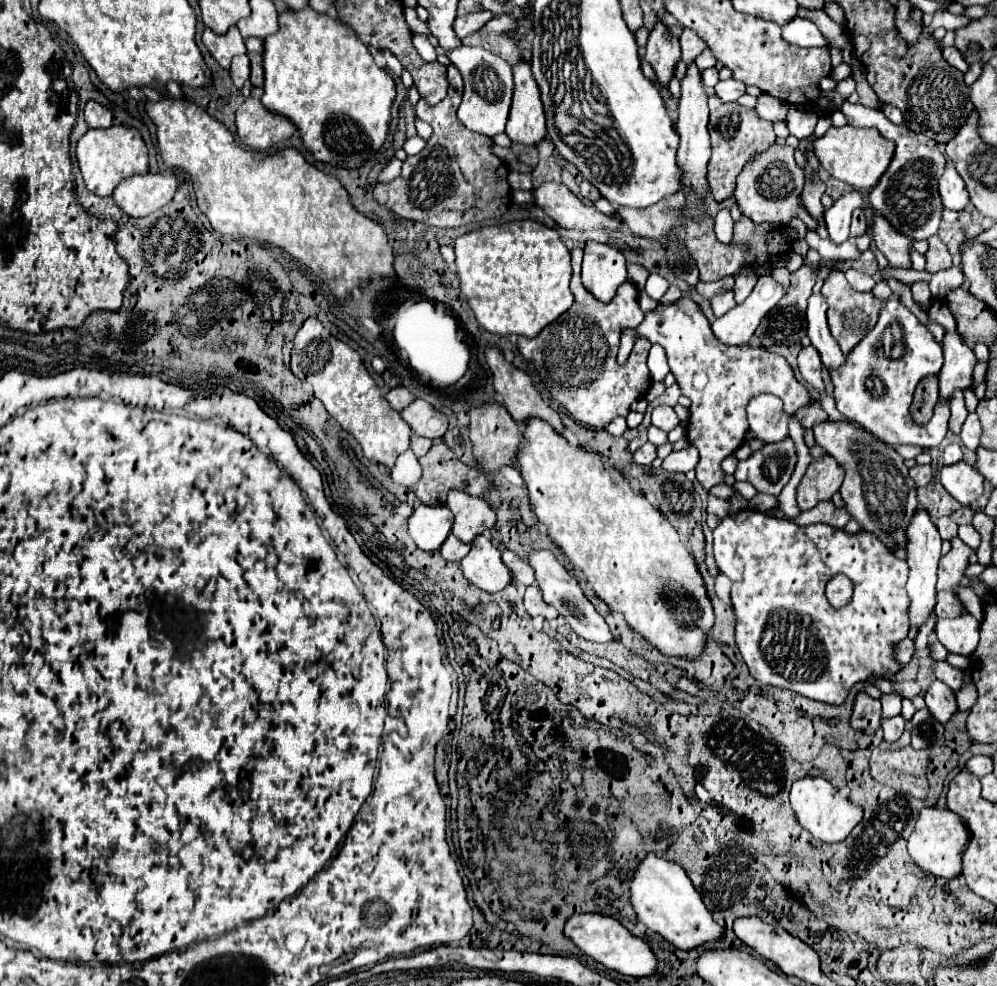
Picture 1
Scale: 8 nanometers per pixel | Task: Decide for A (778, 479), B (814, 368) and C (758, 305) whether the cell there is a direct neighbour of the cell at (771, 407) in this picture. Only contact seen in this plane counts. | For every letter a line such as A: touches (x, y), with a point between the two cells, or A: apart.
A: touches (777, 441)
B: apart
C: apart

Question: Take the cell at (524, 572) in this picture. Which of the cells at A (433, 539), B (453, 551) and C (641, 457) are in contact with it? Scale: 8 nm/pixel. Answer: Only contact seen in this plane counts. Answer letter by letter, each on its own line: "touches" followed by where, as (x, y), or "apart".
A: apart
B: apart
C: apart

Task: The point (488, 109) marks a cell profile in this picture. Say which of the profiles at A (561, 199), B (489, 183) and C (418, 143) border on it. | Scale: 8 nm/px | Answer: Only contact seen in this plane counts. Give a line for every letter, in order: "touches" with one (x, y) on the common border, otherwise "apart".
A: apart
B: touches (459, 105)
C: apart

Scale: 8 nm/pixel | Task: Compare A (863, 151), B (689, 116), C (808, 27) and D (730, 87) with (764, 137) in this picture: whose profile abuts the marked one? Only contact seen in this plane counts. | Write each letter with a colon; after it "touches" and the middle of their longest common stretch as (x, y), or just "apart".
A: apart
B: touches (710, 143)
C: apart
D: touches (722, 100)

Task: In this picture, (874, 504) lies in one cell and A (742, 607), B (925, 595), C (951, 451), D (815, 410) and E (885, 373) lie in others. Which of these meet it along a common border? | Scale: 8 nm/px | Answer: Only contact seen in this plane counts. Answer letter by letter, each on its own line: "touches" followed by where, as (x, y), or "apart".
A: touches (879, 540)
B: touches (909, 525)
C: apart
D: touches (819, 423)
E: touches (877, 437)

